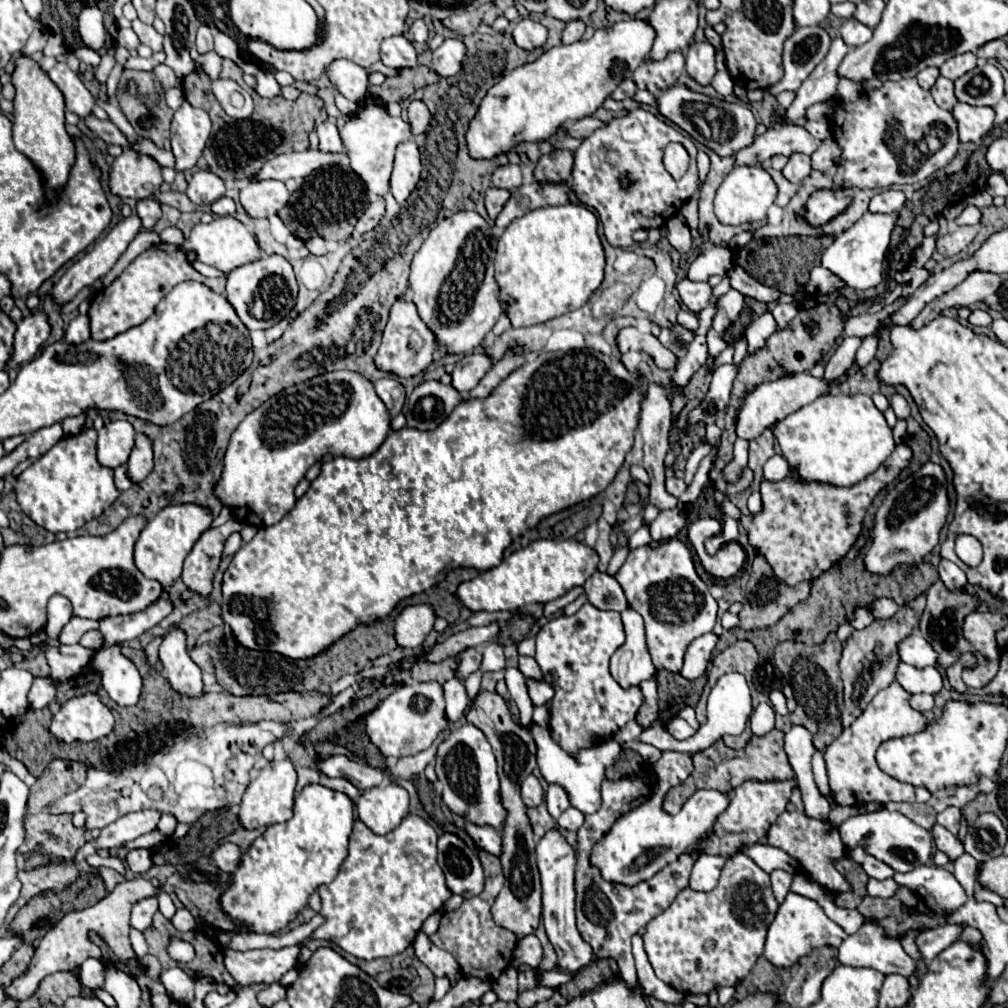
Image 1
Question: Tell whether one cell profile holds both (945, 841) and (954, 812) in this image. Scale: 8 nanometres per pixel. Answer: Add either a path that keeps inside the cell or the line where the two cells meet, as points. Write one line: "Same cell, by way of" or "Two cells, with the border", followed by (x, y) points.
Two cells, with the border (937, 822), (940, 825), (942, 825), (942, 827), (948, 829), (950, 833), (953, 833), (954, 835), (958, 836)

